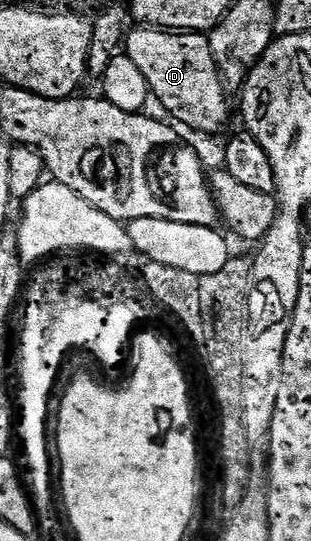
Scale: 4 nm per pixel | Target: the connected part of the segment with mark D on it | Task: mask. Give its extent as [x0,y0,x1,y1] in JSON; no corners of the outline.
[124,25,230,135]

